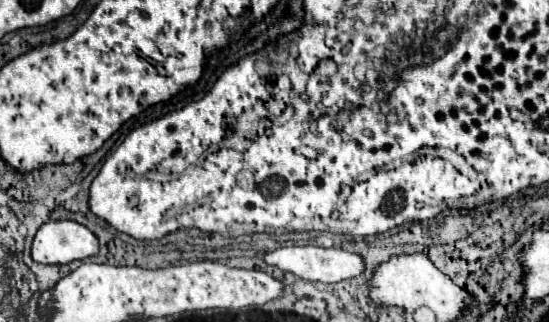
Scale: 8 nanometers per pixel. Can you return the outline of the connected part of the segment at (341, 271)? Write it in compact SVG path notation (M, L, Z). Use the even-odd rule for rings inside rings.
M288 245L288 247L280 247L276 251L264 253L262 259L264 259L264 263L276 265L282 271L292 271L294 275L298 275L302 279L320 281L320 283L338 283L338 281L344 281L344 279L358 277L364 271L364 267L366 267L362 255L358 255L358 253L350 253L350 251L336 249L336 247L324 249L324 247L314 247L314 245Z

